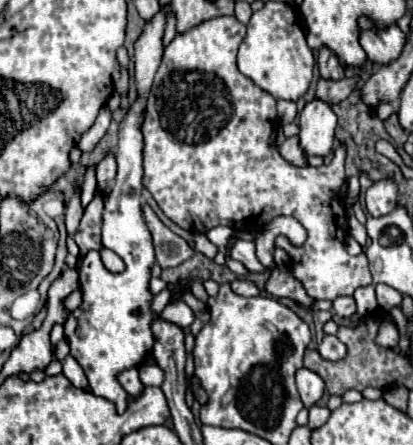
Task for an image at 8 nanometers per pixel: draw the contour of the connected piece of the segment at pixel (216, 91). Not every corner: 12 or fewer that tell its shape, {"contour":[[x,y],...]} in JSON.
{"contour":[[246,26],[164,48],[144,188],[206,234],[276,238],[314,300],[372,284],[346,252],[346,146],[294,166],[276,100],[236,66]]}

